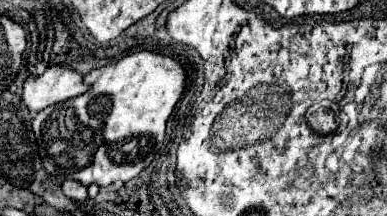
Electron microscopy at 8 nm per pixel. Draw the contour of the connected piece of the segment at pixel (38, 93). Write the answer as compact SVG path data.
M49 66L41 76L29 78L23 84L21 100L31 114L37 114L51 104L65 102L87 90L81 74L63 66Z

